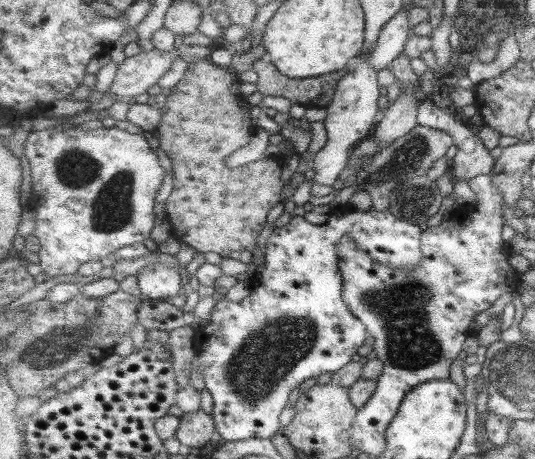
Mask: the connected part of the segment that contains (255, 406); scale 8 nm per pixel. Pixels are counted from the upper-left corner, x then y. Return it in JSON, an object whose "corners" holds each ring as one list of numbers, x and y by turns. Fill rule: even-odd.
{"corners":[[371,208,342,215,333,213,322,226,308,222,303,216,292,216,287,225,276,227,274,232,267,246,263,277,250,280,251,294,244,300,234,303,224,299,213,307,209,324,202,328,203,351,193,360,193,369,201,370,205,386,211,393,217,432,230,442,272,438,282,432,280,414,288,406,288,394,308,378,333,375,342,370,364,344,371,342,366,325,354,316,344,300,337,249,342,237,350,235,357,242,356,247,370,253,378,262,390,263,394,268,406,270,418,267,423,257,422,228,396,218,389,210,379,212]]}

